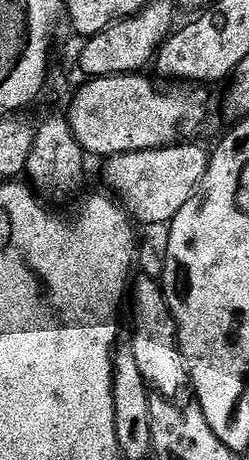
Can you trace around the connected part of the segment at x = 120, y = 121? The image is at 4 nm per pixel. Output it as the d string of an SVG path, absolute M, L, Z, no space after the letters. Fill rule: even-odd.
M147 73L106 75L83 82L87 83L78 85L65 118L88 156L124 155L198 140L211 111L210 90L197 83L175 81L158 87Z

